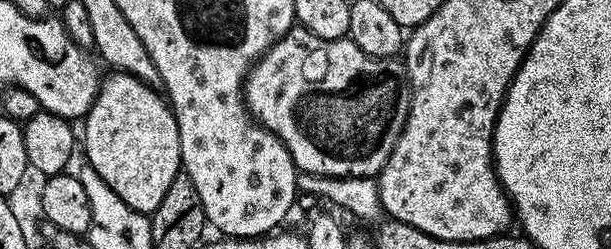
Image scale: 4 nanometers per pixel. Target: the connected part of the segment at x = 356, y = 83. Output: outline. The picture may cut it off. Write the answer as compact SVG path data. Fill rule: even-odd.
M293 28L284 37L279 38L249 70L244 87L244 101L247 102L248 111L252 113L252 117L272 134L276 134L278 140L282 140L282 144L288 149L294 160L297 171L320 174L326 177L366 177L379 175L386 160L390 160L390 152L394 152L394 144L398 144L398 136L404 130L410 112L412 85L408 83L408 67L399 57L377 61L375 58L366 56L366 52L362 52L362 48L358 48L358 44L354 44L348 38L327 42L310 32Z

